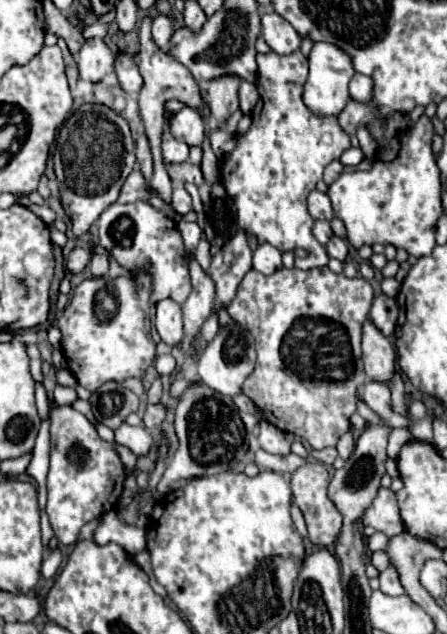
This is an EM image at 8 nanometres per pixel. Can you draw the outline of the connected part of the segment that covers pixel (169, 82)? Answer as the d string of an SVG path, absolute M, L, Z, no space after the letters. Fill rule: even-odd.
M144 19L140 25L140 51L138 51L138 67L140 73L144 77L144 87L140 89L138 95L138 105L140 105L140 115L142 115L142 123L146 129L146 135L150 139L152 145L152 155L154 155L154 175L150 179L152 189L170 203L170 193L172 193L172 183L170 177L164 169L164 161L162 161L162 153L160 153L160 135L162 135L162 125L164 125L164 109L162 103L168 99L178 99L188 103L192 109L196 109L198 113L202 113L204 109L204 99L202 99L202 89L198 85L198 81L194 79L194 75L178 61L174 61L172 57L168 57L162 49L158 49L158 45L154 45L152 37L150 37L150 19Z

